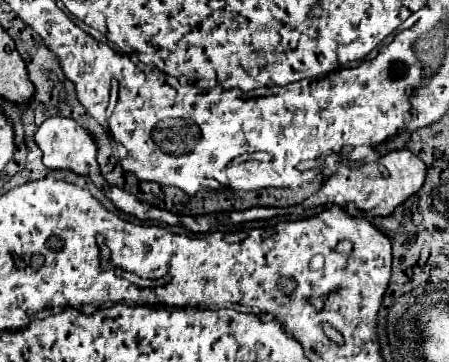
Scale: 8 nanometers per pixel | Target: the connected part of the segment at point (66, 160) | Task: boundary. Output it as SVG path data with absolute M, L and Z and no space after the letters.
M66 117L46 119L36 131L36 145L42 149L44 165L48 169L68 169L76 175L90 177L100 189L106 187L106 181L100 175L100 167L96 163L96 143L92 135L88 135L88 131L84 131L78 123L74 123L74 119L66 119Z

